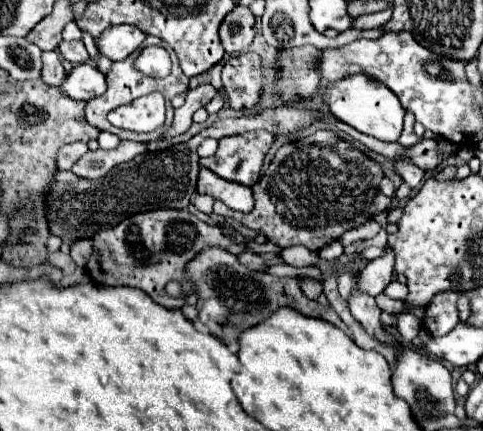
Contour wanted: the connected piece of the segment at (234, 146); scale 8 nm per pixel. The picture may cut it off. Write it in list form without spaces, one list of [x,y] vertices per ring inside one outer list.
[[[248,131],[242,135],[224,137],[218,141],[218,151],[208,159],[200,159],[200,165],[210,169],[212,173],[216,173],[218,177],[222,177],[226,181],[234,181],[234,183],[252,187],[260,179],[260,169],[262,169],[264,157],[270,151],[274,139],[276,139],[276,135],[272,135],[268,131]]]

